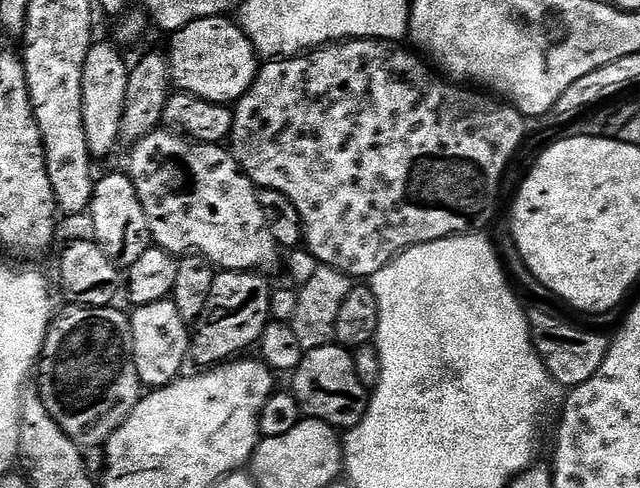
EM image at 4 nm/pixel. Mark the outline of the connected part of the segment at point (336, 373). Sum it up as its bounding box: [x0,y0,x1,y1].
[292,344,368,432]

